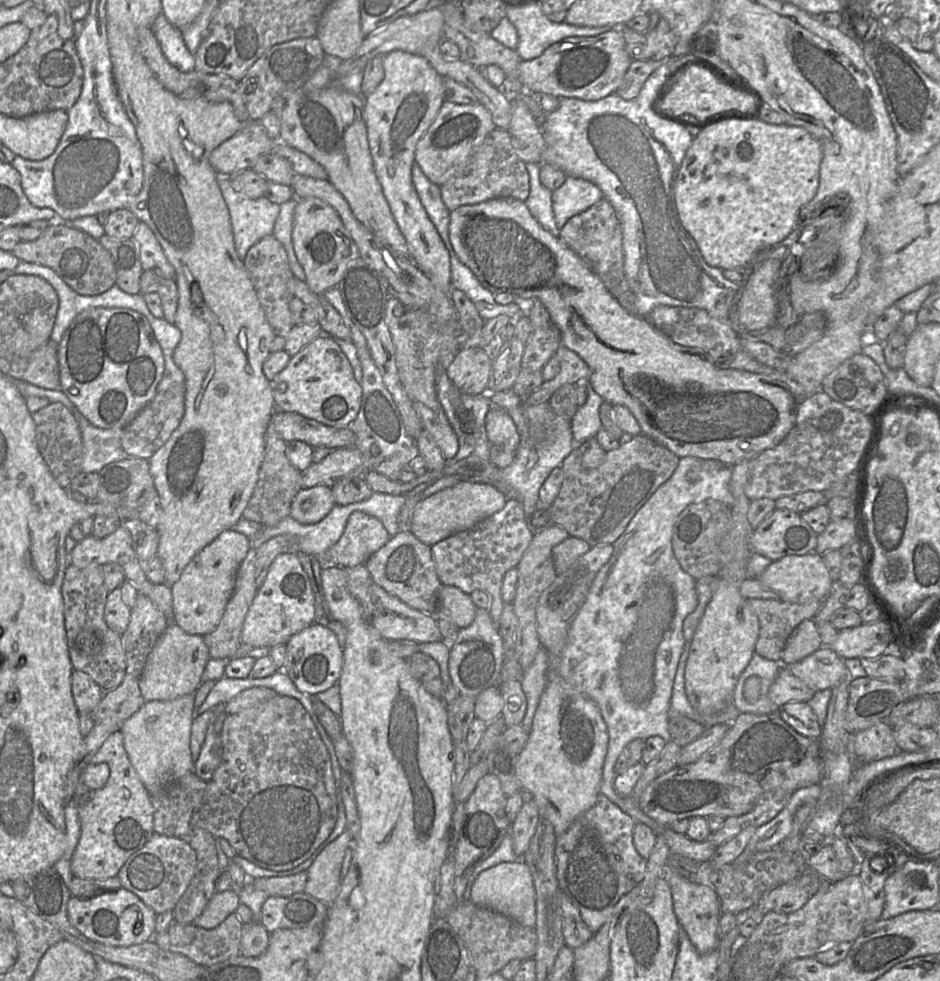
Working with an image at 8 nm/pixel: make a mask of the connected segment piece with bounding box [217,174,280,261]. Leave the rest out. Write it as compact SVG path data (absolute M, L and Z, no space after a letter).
M217 174L217 182L229 212L235 250L239 259L243 261L248 250L255 243L273 233L280 205L270 201L266 196L251 199L239 194L232 188L231 180L228 176Z

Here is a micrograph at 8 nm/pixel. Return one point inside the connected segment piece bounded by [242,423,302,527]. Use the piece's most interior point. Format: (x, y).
(279, 481)

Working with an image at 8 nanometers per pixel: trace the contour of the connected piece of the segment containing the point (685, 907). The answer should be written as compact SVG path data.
M668 863L663 877L668 882L672 897L673 909L678 923L695 946L699 953L707 953L718 949L720 943L719 922L721 917L721 903L716 892L705 885L689 881L676 871L672 870Z

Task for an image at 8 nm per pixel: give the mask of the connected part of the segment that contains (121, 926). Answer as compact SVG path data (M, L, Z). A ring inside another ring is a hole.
M120 887L115 892L97 893L90 898L71 896L68 901L71 924L92 941L110 946L132 946L151 940L155 934L156 913L136 894Z

